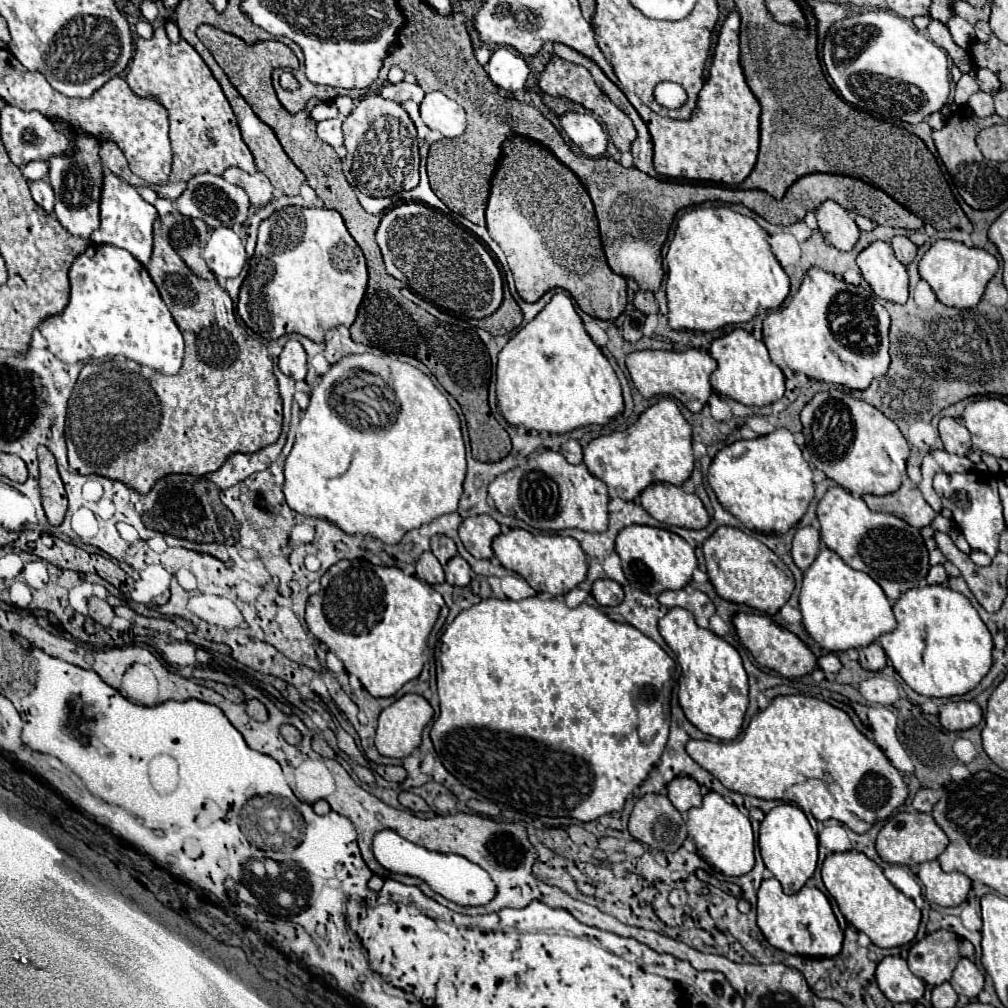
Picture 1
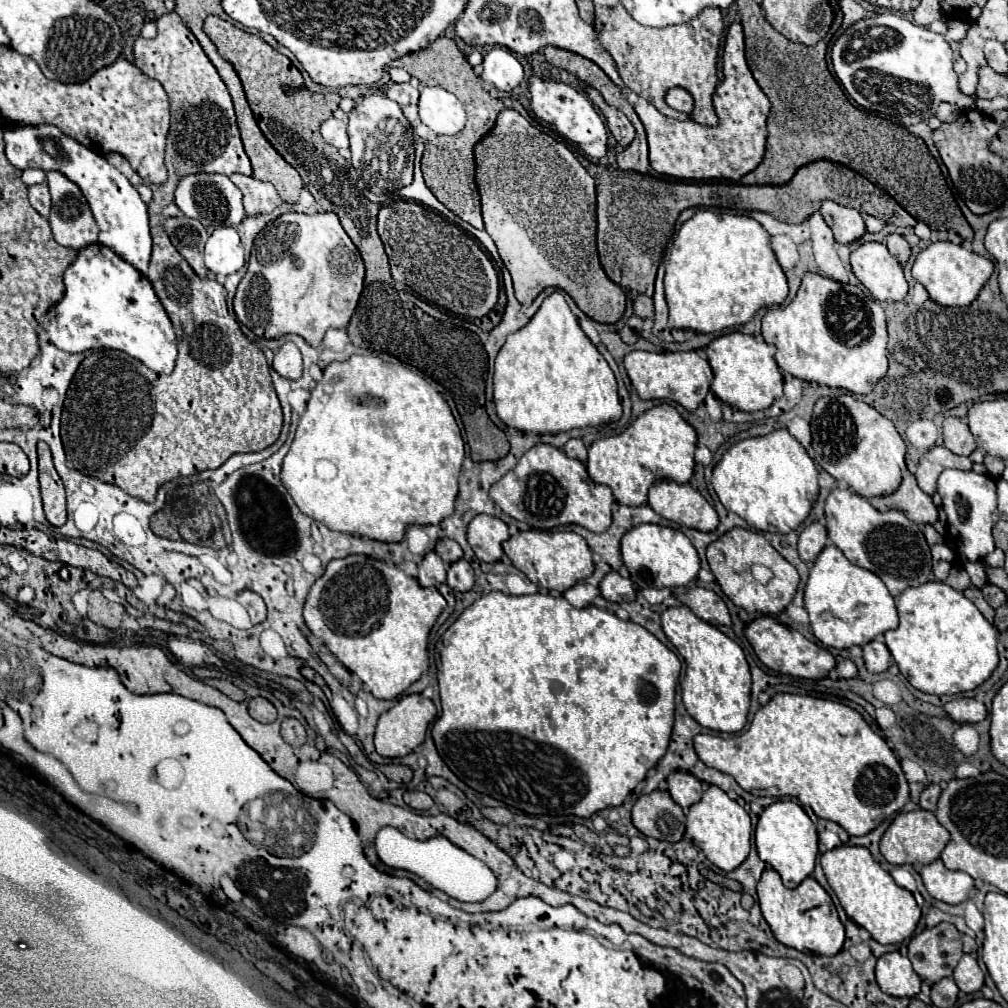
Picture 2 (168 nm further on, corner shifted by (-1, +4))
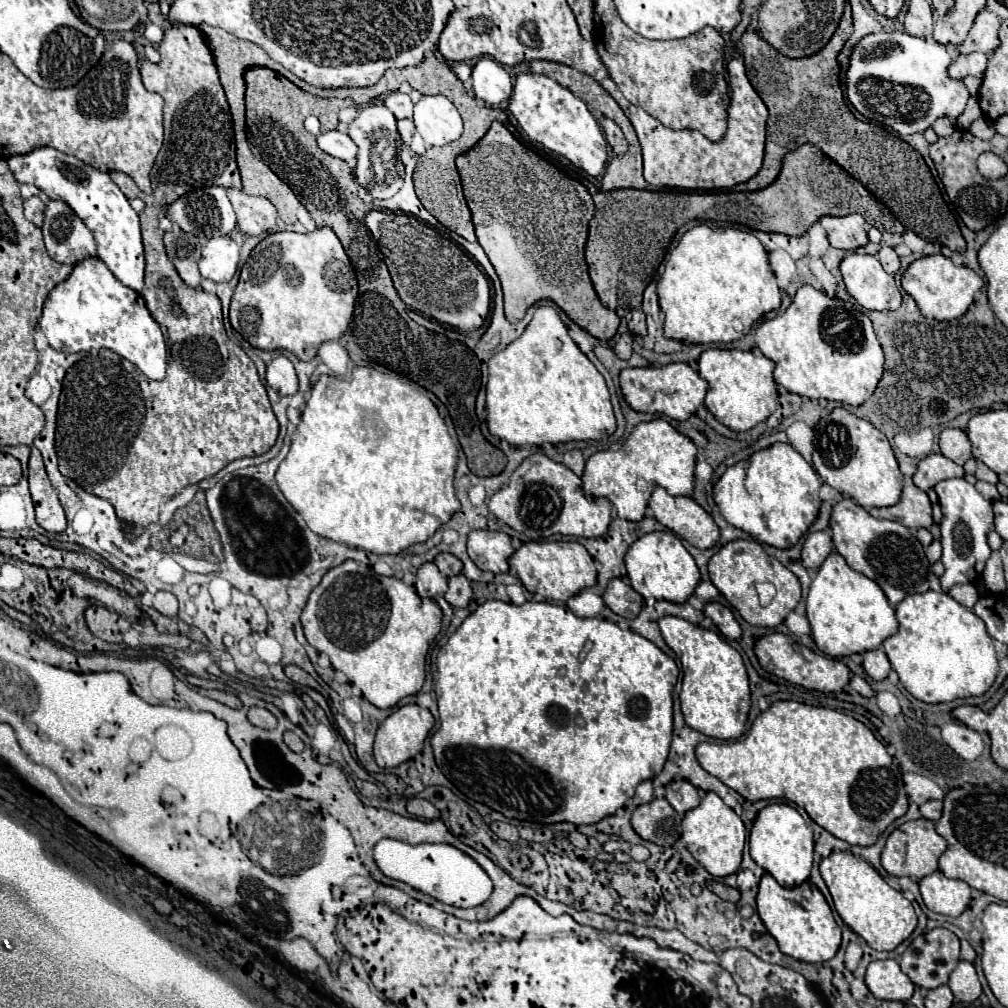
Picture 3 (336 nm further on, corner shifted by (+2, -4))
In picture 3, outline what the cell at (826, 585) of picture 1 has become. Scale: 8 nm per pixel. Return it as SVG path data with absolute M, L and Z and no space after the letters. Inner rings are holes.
M832 552L816 572L806 598L806 616L816 646L832 658L864 654L898 632L894 608L882 588L864 574L854 572L838 552Z

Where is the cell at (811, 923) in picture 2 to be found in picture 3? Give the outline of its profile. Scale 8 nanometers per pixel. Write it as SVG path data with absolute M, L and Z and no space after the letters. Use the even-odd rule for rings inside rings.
M766 872L760 880L756 910L784 954L800 962L814 962L814 964L834 958L840 946L840 928L834 920L834 914L826 898L812 882L804 882L802 886L796 888L782 888L772 878L772 874Z

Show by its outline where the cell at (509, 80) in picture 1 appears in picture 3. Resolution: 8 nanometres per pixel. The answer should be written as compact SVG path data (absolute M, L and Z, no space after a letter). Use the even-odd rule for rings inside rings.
M480 58L472 68L472 90L486 106L498 106L512 94L512 80L502 64L492 58Z

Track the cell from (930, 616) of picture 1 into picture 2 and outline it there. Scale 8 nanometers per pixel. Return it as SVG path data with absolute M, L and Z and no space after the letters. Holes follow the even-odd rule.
M925 582L917 588L907 588L897 598L899 612L899 628L885 632L885 644L895 658L901 674L909 680L909 684L927 694L959 694L967 690L975 690L983 684L991 672L997 668L997 628L989 624L977 606L967 600L959 590L947 586L945 582Z

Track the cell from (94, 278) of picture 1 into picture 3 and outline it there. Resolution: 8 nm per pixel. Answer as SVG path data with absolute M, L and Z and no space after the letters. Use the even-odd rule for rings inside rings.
M100 258L78 262L72 274L50 290L42 306L40 328L54 350L90 352L108 348L152 380L162 380L166 374L166 342L158 322L150 316L142 296L120 284Z

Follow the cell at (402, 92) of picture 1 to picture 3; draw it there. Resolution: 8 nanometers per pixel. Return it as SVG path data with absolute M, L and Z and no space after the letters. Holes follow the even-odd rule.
M390 92L384 96L384 104L386 108L400 120L400 118L412 118L412 100L408 94L400 94L400 92Z

